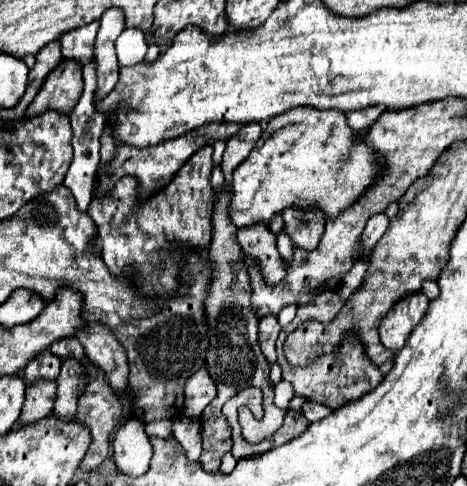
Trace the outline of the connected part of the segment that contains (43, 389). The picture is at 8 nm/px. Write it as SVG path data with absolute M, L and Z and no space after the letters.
M36 380L32 384L26 386L26 400L24 400L24 408L20 414L20 422L28 424L28 422L36 422L44 416L48 416L54 408L54 400L56 400L56 382L54 380Z

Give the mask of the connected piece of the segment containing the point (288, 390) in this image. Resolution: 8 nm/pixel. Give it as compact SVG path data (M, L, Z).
M282 380L282 382L278 382L278 384L274 386L274 404L276 404L278 408L288 410L292 398L294 398L294 388L292 388L292 384L288 384L288 382Z

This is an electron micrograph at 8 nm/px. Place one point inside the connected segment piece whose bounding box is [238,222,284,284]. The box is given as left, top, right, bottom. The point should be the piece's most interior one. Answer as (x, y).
(258, 240)

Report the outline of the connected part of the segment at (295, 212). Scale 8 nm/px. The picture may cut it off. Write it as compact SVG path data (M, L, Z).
M290 206L282 212L284 216L284 230L290 234L294 246L300 248L316 248L320 236L324 232L326 216L320 208L296 208Z

